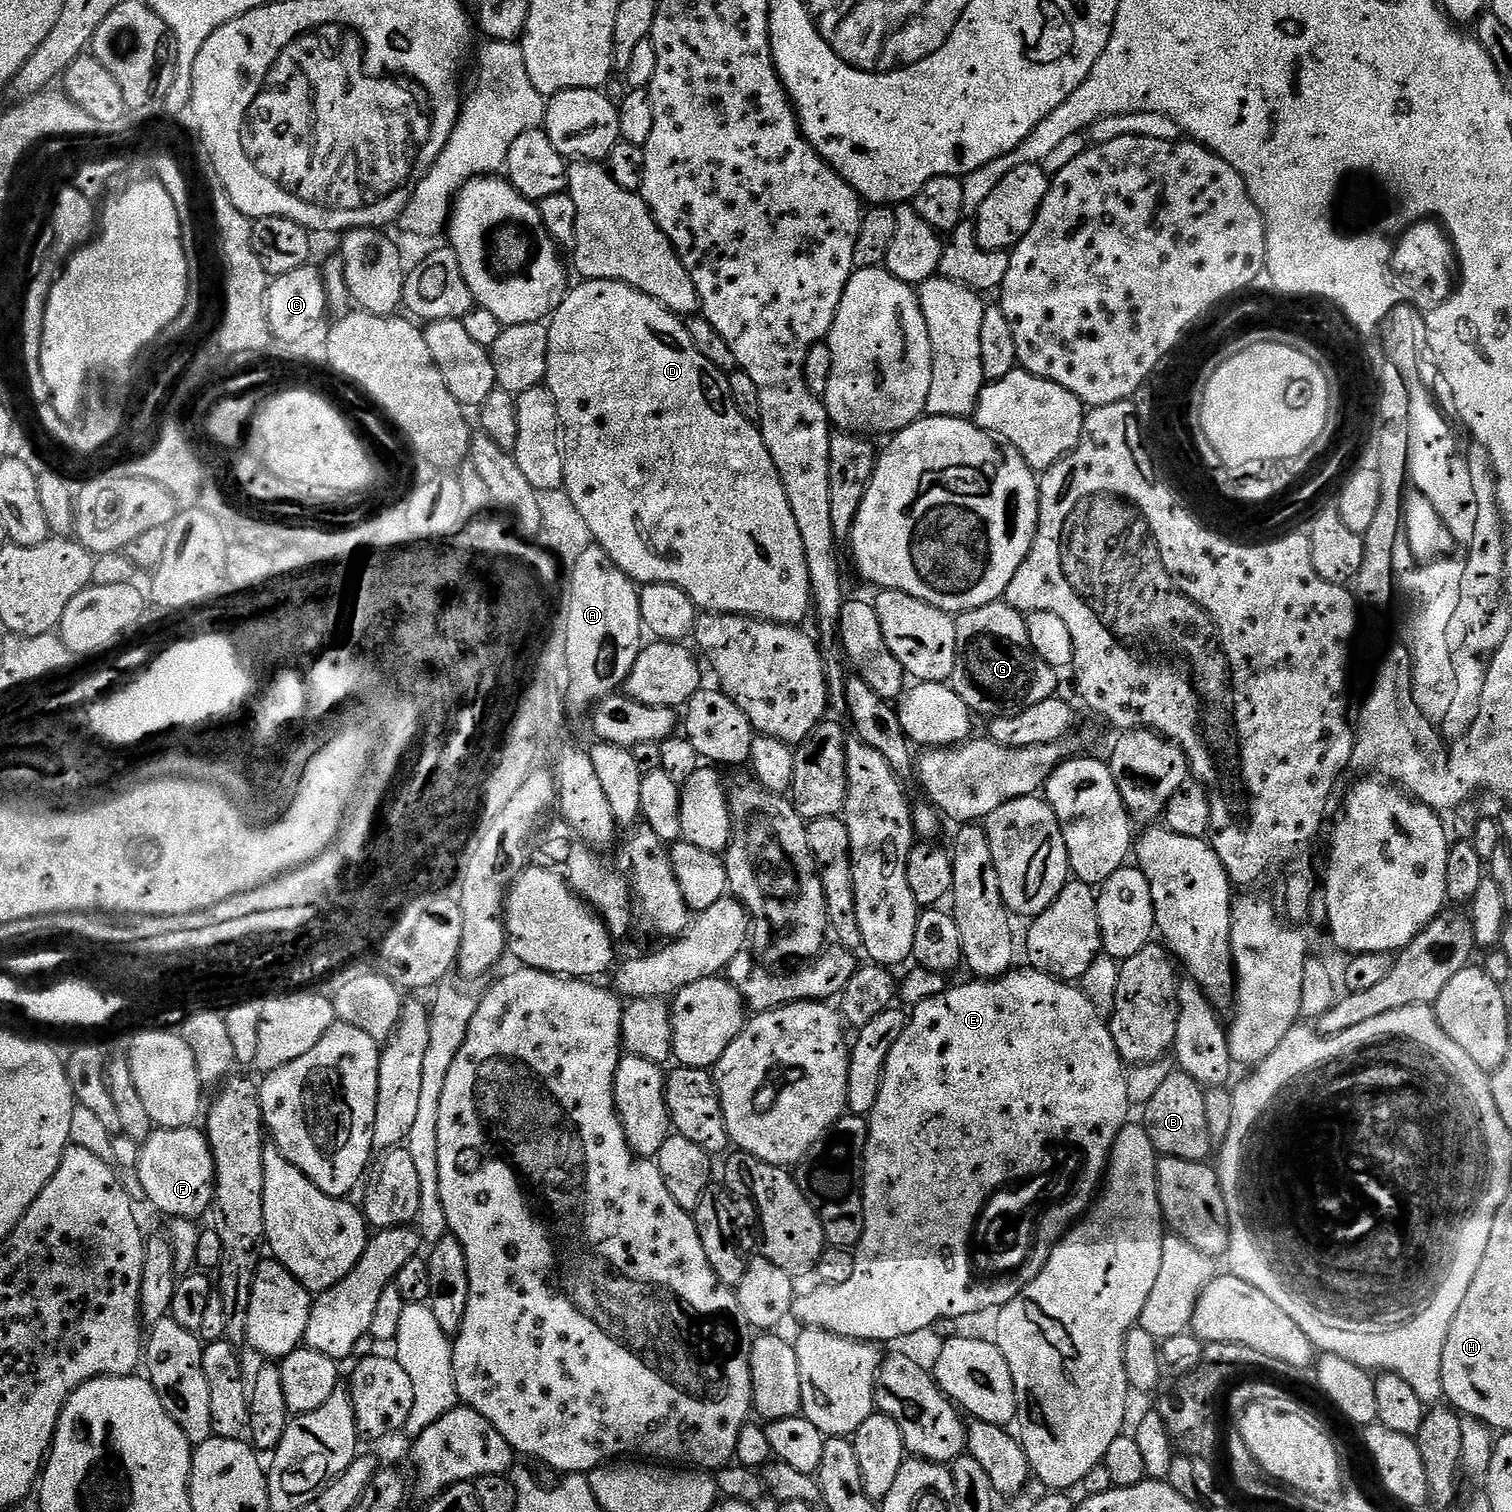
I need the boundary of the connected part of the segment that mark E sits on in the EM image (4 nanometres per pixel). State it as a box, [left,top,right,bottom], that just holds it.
[792,966,1129,1340]

